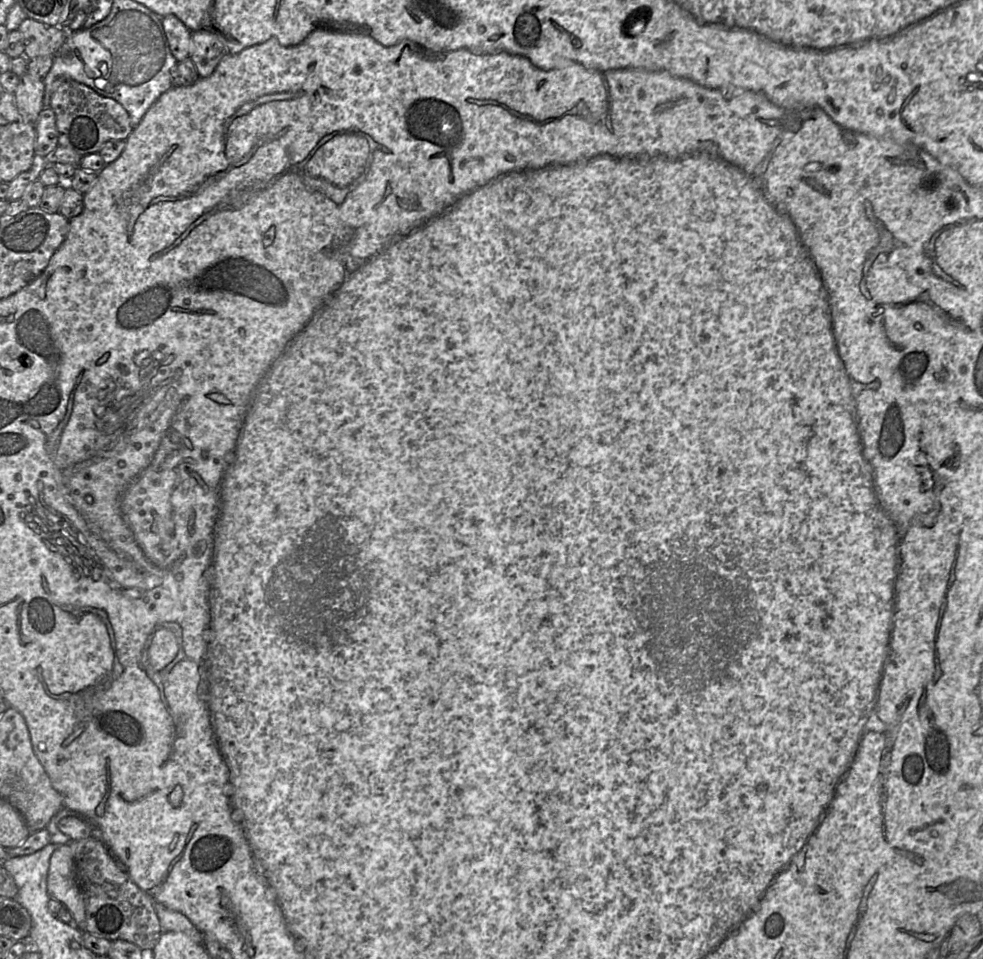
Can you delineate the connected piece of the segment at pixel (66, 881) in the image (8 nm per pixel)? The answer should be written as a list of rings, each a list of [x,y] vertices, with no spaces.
[[[71,845],[58,847],[51,855],[47,871],[47,893],[70,913],[81,931],[85,925],[85,907],[77,884]]]

